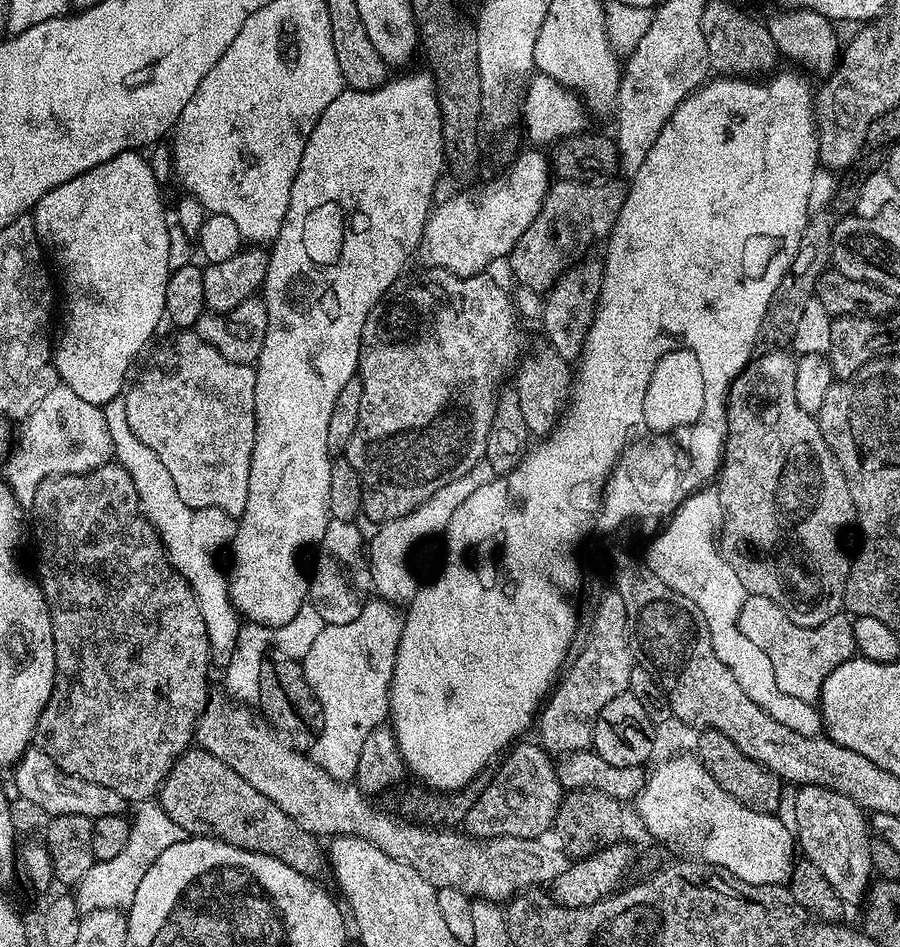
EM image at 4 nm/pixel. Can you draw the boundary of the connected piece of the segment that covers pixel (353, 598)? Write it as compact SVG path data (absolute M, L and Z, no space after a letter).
M329 519L326 534L322 534L315 549L316 569L310 572L308 594L314 610L318 610L324 624L354 622L362 614L374 592L374 568L364 557L366 536L360 533L359 523L351 520Z

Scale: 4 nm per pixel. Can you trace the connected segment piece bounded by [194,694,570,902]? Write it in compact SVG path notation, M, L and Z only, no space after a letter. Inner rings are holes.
M213 695L205 705L200 721L196 723L195 743L214 754L214 758L220 758L226 766L230 766L230 770L234 770L234 774L246 778L246 782L250 782L250 786L254 786L258 794L266 794L266 798L270 798L270 802L278 805L294 822L298 822L302 830L311 832L317 838L357 836L370 842L370 846L378 846L382 854L410 866L410 870L418 870L418 874L422 874L422 878L426 878L426 882L430 882L435 889L453 888L462 890L462 894L473 898L497 902L507 902L521 890L551 885L552 880L558 878L558 874L562 874L562 870L569 866L569 857L559 847L551 848L550 845L543 844L545 841L540 838L527 840L522 837L498 837L493 840L479 840L460 830L449 830L447 834L441 835L423 832L418 828L396 823L387 816L381 816L365 804L365 800L360 799L352 789L341 788L328 780L328 776L313 762L311 755L284 743L263 715L255 711L252 713L248 709L251 707L233 702L227 695L219 695Z

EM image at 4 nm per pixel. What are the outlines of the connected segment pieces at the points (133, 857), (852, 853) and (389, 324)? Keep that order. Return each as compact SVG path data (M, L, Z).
M155 799L141 800L135 808L136 817L133 815L130 820L130 842L126 842L126 847L115 858L93 862L80 883L75 885L76 906L81 913L107 908L127 909L152 857L162 854L166 846L174 846L185 839L186 833L174 822L174 818L170 818L170 814L166 814L166 810L162 810L162 806Z
M809 784L797 787L796 801L792 804L792 816L796 819L794 823L794 835L798 841L799 851L803 859L811 860L822 874L826 874L826 882L838 890L838 894L844 899L845 905L859 905L863 901L873 879L874 869L872 866L872 855L870 854L870 824L865 813L850 798L838 794L829 788L822 786L810 786Z
M425 267L423 271L414 273L412 277L409 275L397 280L391 290L376 303L374 310L370 310L366 326L362 326L358 369L358 378L362 382L362 402L358 406L358 426L354 426L354 438L350 438L346 458L350 466L358 470L358 478L362 478L363 515L368 515L370 519L376 520L375 522L397 520L410 514L419 504L426 502L426 498L438 494L442 486L462 478L462 474L470 474L470 470L474 470L474 466L478 466L485 459L486 438L490 434L495 403L501 391L500 383L503 382L504 375L508 371L511 373L522 359L520 324L516 321L516 308L498 281L491 280L491 275L488 274L456 276L446 268Z

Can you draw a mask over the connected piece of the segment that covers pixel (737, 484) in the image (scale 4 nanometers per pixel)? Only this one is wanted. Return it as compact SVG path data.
M768 350L763 354L765 356L757 355L748 361L748 367L736 377L736 381L726 392L726 435L722 463L718 469L718 477L720 476L718 491L724 503L722 548L728 557L730 566L734 566L734 574L738 574L738 578L742 581L745 593L770 598L770 602L778 602L778 606L784 608L784 613L795 624L803 628L813 628L830 618L841 615L844 608L844 590L851 570L851 561L849 554L847 556L840 546L838 534L848 523L851 525L855 521L856 507L842 466L836 461L836 455L830 450L822 434L819 419L813 413L802 410L802 406L798 406L798 398L794 394L796 360L793 353L788 350Z

